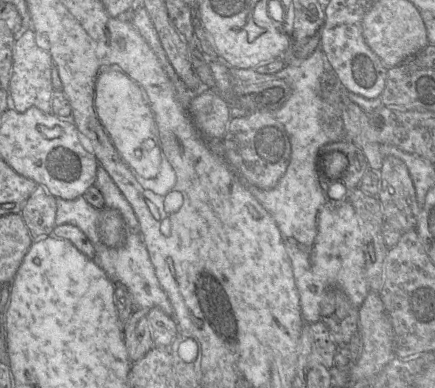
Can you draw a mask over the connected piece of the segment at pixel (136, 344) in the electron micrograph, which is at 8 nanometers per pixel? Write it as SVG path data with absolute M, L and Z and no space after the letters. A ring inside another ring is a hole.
M134 310L123 331L124 343L132 363L144 357L153 348L148 310Z

